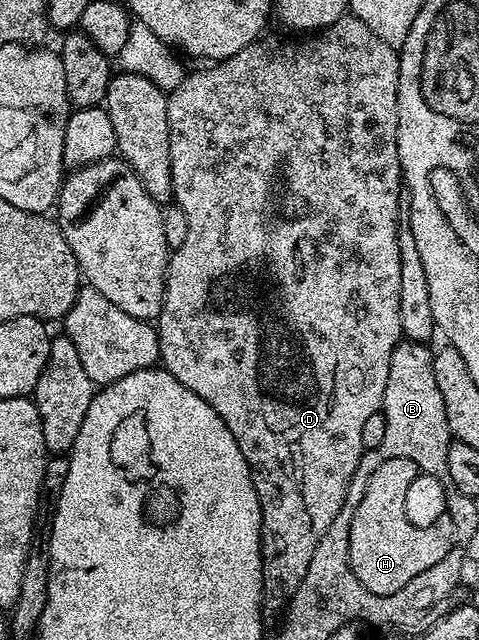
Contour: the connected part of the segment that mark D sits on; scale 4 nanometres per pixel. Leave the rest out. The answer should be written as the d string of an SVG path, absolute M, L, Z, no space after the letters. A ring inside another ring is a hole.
M343 16L337 18L330 26L326 26L320 31L311 33L309 36L298 36L295 42L285 42L282 38L263 37L261 40L248 44L236 56L223 58L220 62L207 65L207 70L198 70L187 73L185 78L180 80L176 89L169 91L168 108L168 128L171 132L171 184L173 186L173 201L188 216L188 237L184 244L173 251L169 262L166 264L166 295L162 301L162 311L156 319L156 329L158 332L158 357L161 365L184 388L196 392L200 400L204 400L228 424L228 432L236 440L244 460L250 466L250 475L256 488L256 496L260 500L260 512L262 513L262 617L270 620L277 619L279 615L289 606L292 596L296 596L296 588L300 588L300 580L304 580L308 572L308 563L312 561L312 556L316 552L316 544L320 544L320 536L328 532L328 528L333 522L339 521L342 505L350 494L350 481L356 472L363 456L362 436L364 424L368 421L368 416L379 413L384 400L384 388L388 384L388 364L390 357L399 342L403 341L404 335L400 328L400 244L398 243L398 197L404 188L402 176L402 165L398 155L398 55L399 51L393 46L384 44L364 20L353 16Z

